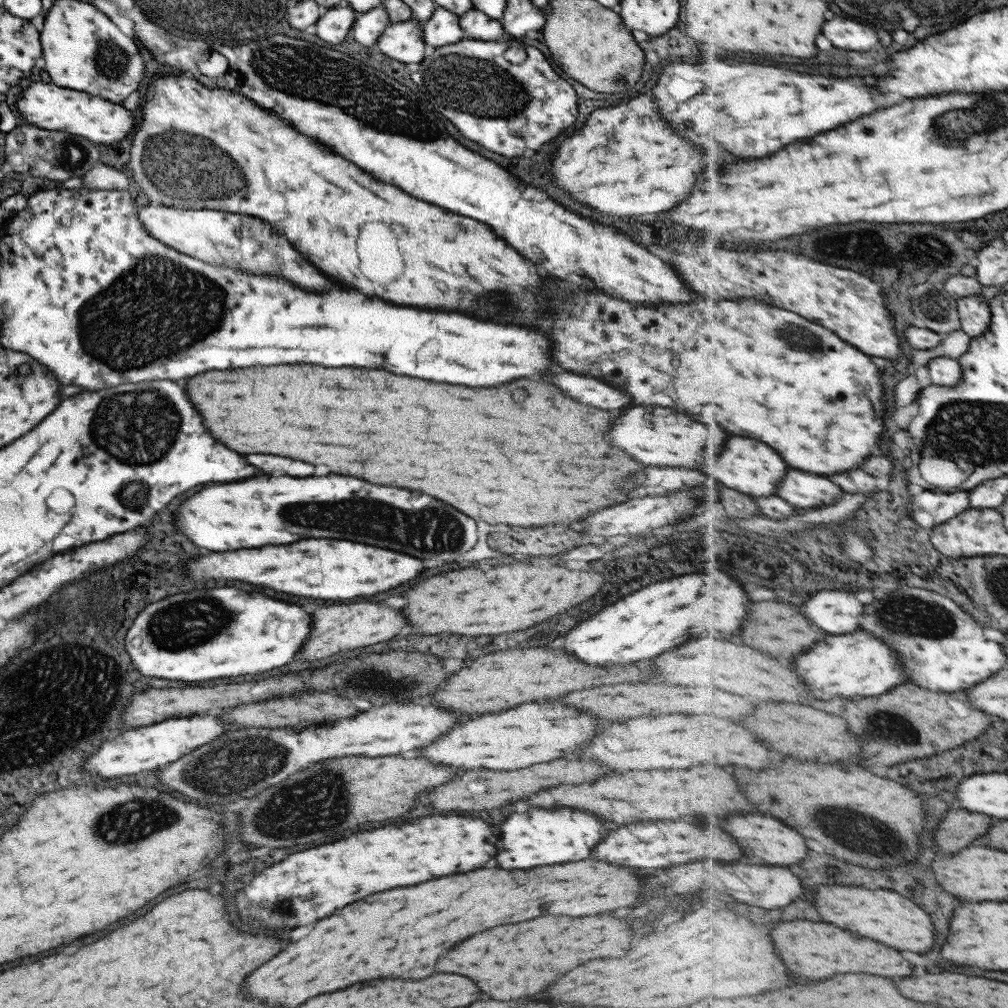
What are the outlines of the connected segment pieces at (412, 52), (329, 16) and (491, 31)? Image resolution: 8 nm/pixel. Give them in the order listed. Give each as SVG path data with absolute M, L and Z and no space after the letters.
M409 18L387 25L376 40L381 54L414 67L424 57L425 44L421 38L422 23Z
M333 7L322 11L315 23L315 36L327 44L343 42L355 21L355 12L346 7Z
M471 8L459 17L459 28L467 38L481 42L497 42L505 39L505 32L499 20L489 18L487 14Z

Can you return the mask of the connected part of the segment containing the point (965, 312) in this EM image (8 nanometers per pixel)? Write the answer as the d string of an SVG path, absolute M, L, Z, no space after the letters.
M981 295L963 297L958 299L958 310L963 332L972 337L987 334L992 323L990 301Z

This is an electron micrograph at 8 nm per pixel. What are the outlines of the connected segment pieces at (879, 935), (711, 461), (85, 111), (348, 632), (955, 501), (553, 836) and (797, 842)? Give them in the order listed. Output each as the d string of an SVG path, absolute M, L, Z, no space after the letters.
M823 884L819 886L819 894L815 900L817 910L823 914L823 920L833 922L841 928L859 932L861 936L873 938L897 950L911 952L927 952L935 944L935 926L925 910L921 910L909 898L893 892L893 890L867 890L861 886L839 886L839 884Z
M733 436L733 438L727 440L727 446L725 446L723 454L719 454L719 458L715 458L715 454L709 454L707 458L703 458L701 472L709 478L717 476L725 486L729 486L733 490L739 490L743 494L769 497L775 494L777 484L785 476L787 464L765 442L759 442L759 440L753 440L753 438L743 438L743 436Z
M31 80L29 85L21 91L19 99L15 101L15 112L21 116L19 125L27 125L40 130L68 132L74 136L81 136L97 146L117 144L133 126L131 111L126 110L123 102L115 104L91 94L83 94L79 90L69 90L45 83L40 80Z
M369 602L319 606L311 614L311 628L309 628L309 634L299 648L299 654L303 656L303 660L309 660L309 662L321 660L321 658L337 654L337 650L353 650L353 648L377 644L381 640L389 640L403 626L405 626L405 620L397 610L383 608L383 606L369 604Z
M924 489L914 496L911 495L907 503L911 518L927 529L943 524L969 508L970 491L946 493Z
M527 810L525 814L511 814L501 828L497 828L495 864L503 870L527 870L533 866L549 866L561 862L575 862L587 858L591 848L607 832L591 814L579 814L577 810Z
M747 814L747 816L731 816L729 820L723 822L725 832L729 832L731 836L735 836L735 840L739 842L739 846L743 848L745 856L755 856L761 858L767 864L781 864L781 866L789 866L789 864L797 864L807 856L807 844L809 840L805 840L797 830L785 826L781 820L775 820L771 816L761 816L761 814Z

